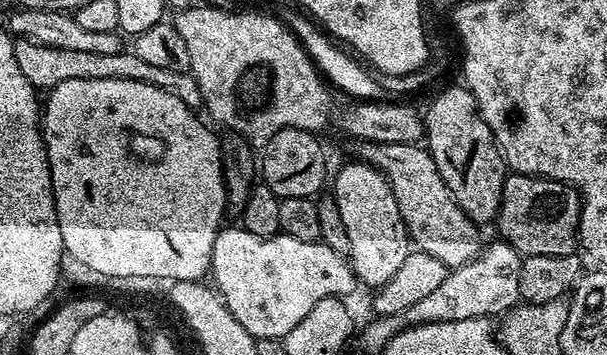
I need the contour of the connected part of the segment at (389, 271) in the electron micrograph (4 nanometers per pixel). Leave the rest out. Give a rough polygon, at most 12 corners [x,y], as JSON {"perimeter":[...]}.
{"perimeter":[[360,160],[335,177],[350,268],[377,287],[412,242],[386,174]]}

